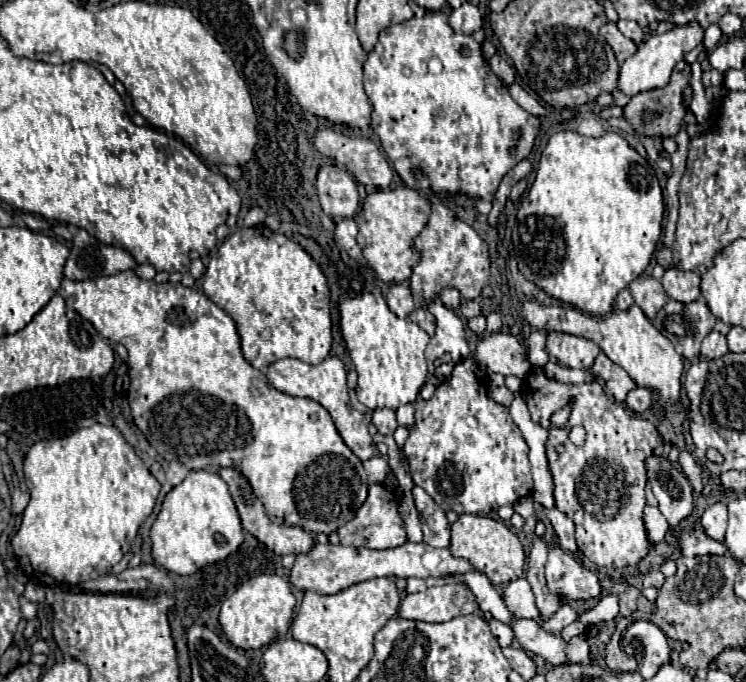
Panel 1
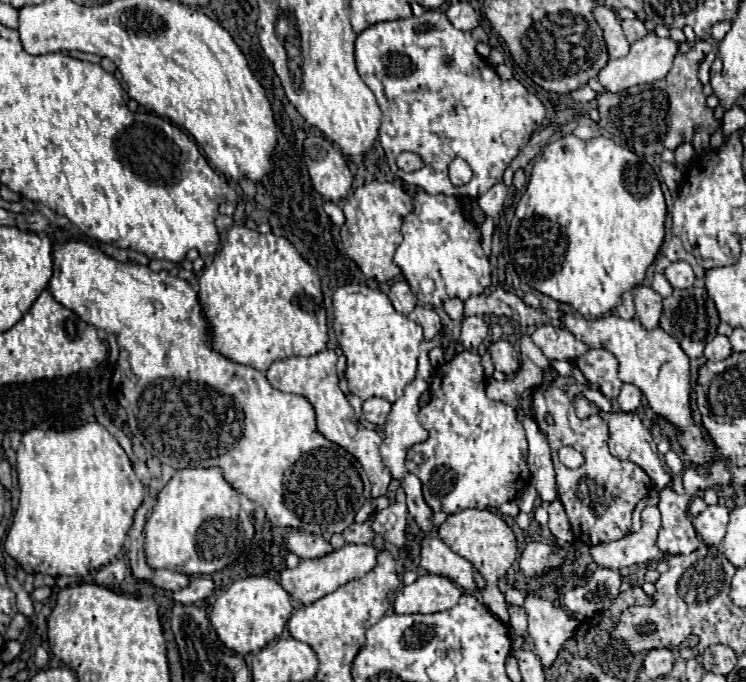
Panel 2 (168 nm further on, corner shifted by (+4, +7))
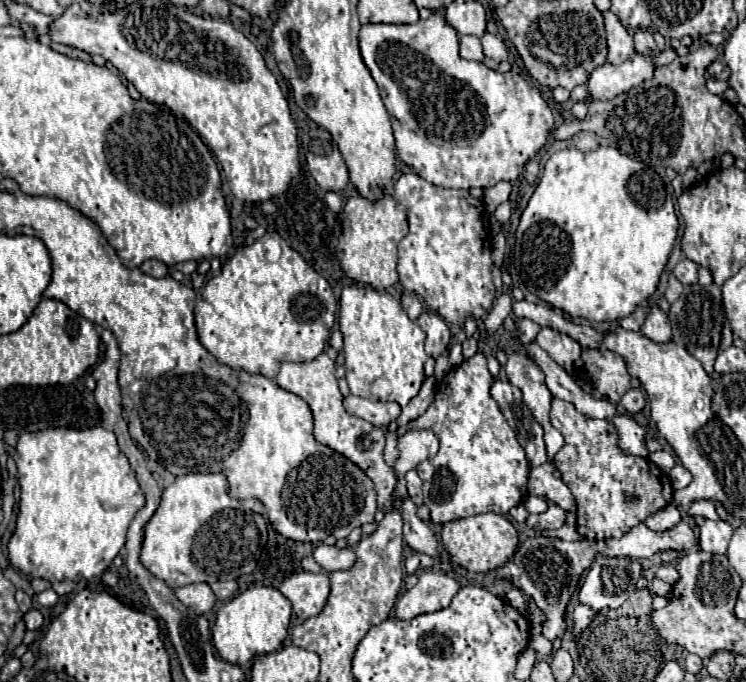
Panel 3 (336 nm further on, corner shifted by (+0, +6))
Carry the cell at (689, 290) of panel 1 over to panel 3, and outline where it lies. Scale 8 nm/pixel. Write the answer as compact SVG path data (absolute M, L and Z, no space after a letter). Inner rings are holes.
M682 259L676 267L674 267L674 275L682 285L692 285L698 281L698 265L690 259Z

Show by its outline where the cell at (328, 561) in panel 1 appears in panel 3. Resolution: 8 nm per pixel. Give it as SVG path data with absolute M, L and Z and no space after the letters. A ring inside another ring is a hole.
M326 571L320 573L294 573L282 581L280 591L292 601L292 611L298 619L314 617L322 611L328 595L330 595L330 575Z

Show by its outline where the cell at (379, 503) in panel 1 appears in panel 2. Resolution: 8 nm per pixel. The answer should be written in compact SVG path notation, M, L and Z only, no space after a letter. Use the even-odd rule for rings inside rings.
M370 520L364 522L364 524L352 524L342 534L344 534L346 542L350 542L350 544L368 544L368 542L374 540L374 532L370 528Z

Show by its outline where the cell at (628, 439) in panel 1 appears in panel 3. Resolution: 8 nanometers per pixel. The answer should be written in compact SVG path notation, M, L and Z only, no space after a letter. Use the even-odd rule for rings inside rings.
M552 399L550 421L564 435L564 447L554 455L554 465L574 495L578 507L576 531L584 539L602 541L622 537L672 501L668 477L650 459L624 455L616 445L618 437L608 421L588 419L562 399Z

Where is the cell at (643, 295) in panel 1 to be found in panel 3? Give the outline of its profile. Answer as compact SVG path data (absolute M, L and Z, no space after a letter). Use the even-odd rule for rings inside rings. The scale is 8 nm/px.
M652 307L642 329L640 329L648 339L656 341L656 343L664 343L664 341L670 341L672 333L670 333L670 319L668 315L660 309L660 307Z

